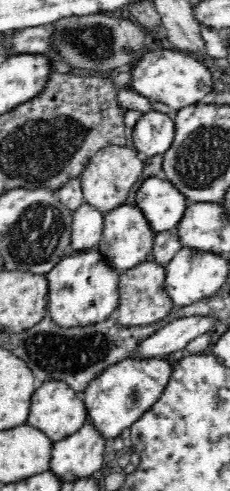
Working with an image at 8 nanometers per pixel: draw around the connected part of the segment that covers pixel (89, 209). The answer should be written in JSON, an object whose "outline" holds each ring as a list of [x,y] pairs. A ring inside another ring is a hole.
{"outline":[[[85,201],[73,212],[71,249],[88,249],[97,246],[105,226],[106,213]]]}

